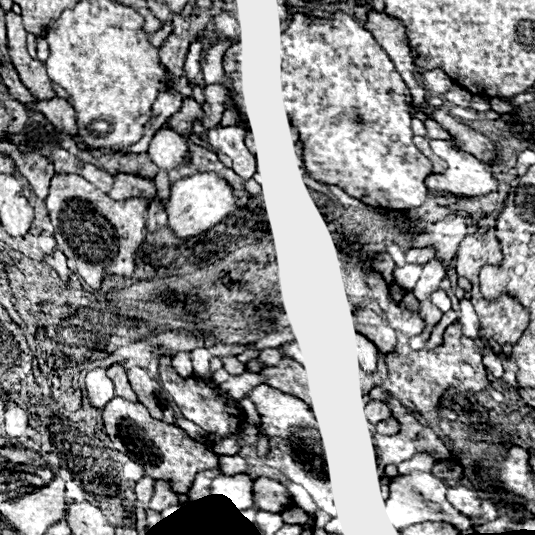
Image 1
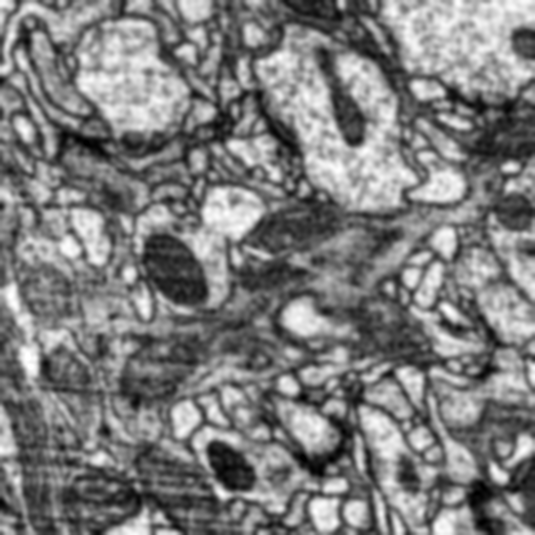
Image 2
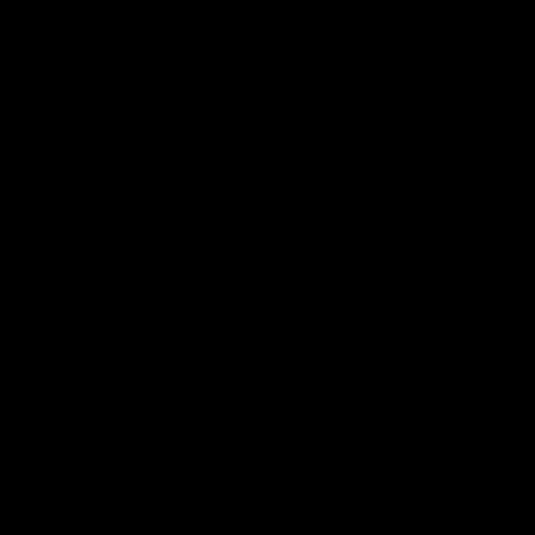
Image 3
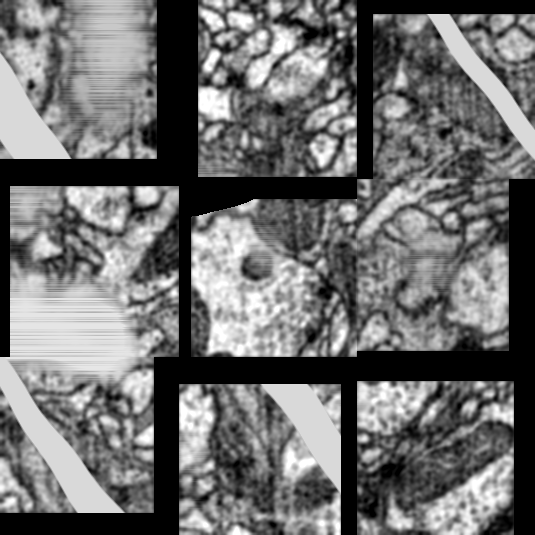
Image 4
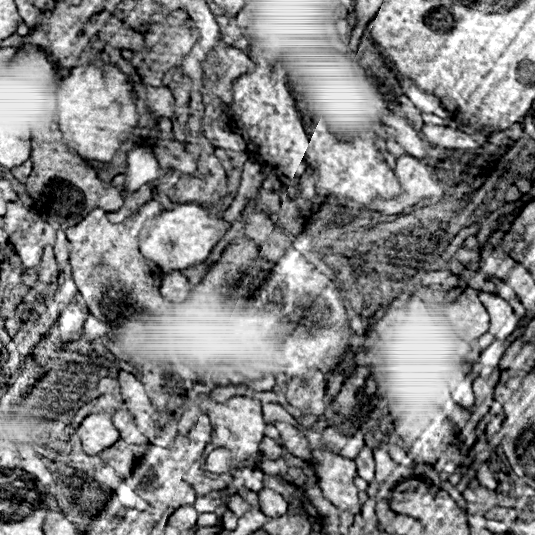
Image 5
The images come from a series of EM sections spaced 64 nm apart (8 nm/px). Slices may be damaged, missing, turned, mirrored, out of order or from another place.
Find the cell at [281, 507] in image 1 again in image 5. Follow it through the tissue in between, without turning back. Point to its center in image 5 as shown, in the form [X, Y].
[271, 503]

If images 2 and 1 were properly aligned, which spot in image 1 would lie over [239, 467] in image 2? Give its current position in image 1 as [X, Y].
[142, 444]

